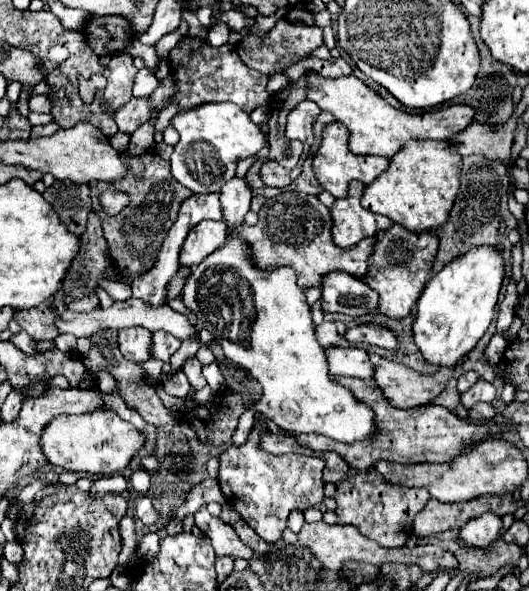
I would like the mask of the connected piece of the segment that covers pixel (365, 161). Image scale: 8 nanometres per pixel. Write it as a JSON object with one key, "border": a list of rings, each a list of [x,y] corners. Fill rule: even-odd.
{"border":[[[332,122],[322,132],[322,144],[320,144],[316,156],[312,158],[312,168],[324,190],[328,190],[334,198],[344,198],[344,194],[348,192],[348,184],[352,180],[370,184],[374,178],[378,178],[388,168],[388,158],[352,154],[348,150],[348,130],[344,130],[344,124],[340,124],[340,122]]]}

